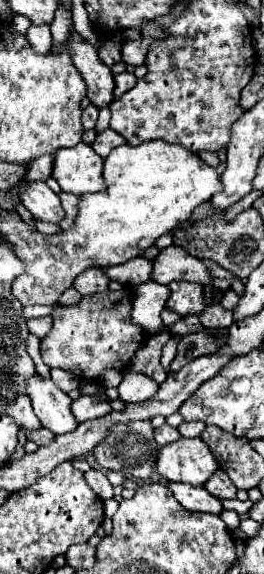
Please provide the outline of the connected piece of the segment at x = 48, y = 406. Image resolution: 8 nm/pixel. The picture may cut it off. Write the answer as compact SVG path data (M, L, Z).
M39 375L29 377L27 397L31 399L33 411L41 419L41 425L51 429L55 435L69 433L79 425L69 409L71 397L63 393L51 381L51 377L39 377Z

